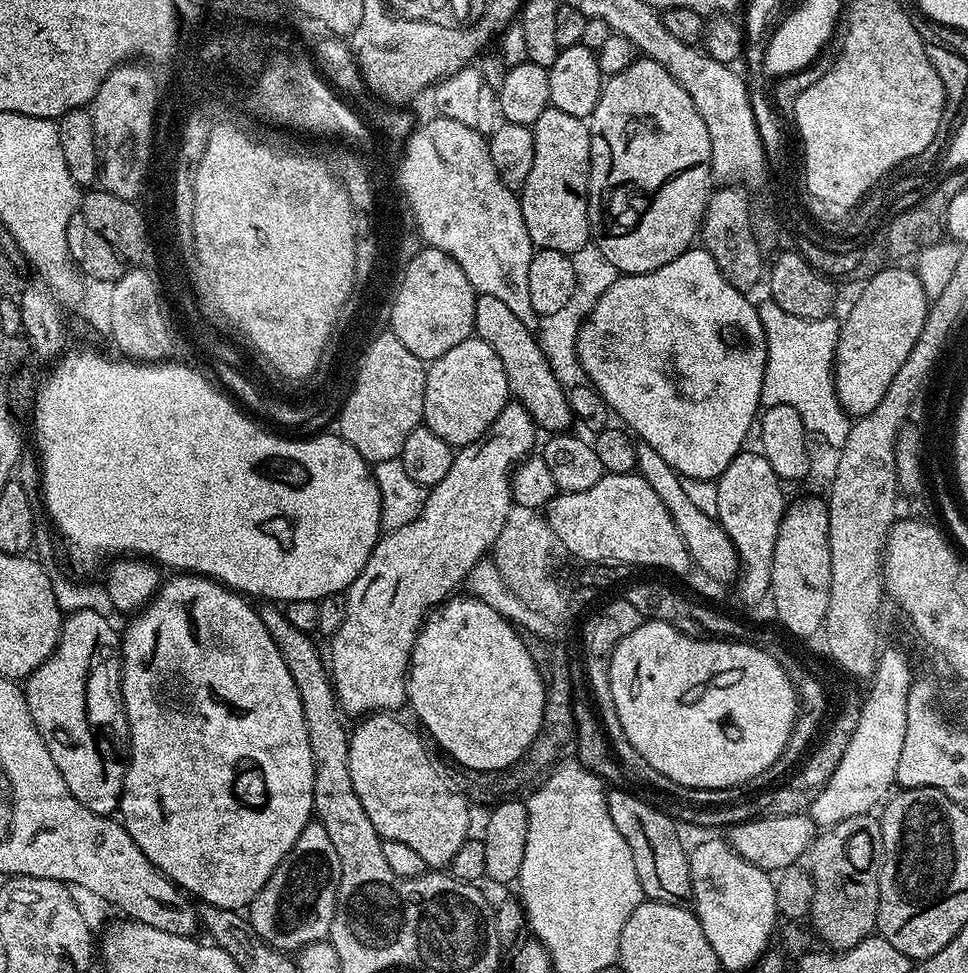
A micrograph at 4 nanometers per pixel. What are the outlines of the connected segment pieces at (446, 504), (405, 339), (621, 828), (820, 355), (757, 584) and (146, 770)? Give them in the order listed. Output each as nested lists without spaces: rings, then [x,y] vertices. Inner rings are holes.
[[[510,402],[502,410],[502,414],[498,414],[498,418],[494,418],[492,425],[488,427],[488,432],[482,434],[482,438],[478,438],[474,442],[470,442],[465,448],[459,449],[453,455],[452,465],[446,478],[442,478],[442,482],[431,485],[430,491],[424,497],[424,505],[418,514],[418,518],[414,518],[408,524],[403,524],[397,528],[385,531],[380,539],[376,541],[374,550],[370,554],[370,558],[366,562],[366,566],[358,574],[358,578],[346,590],[348,605],[346,606],[346,622],[342,622],[342,626],[337,630],[336,635],[331,637],[332,644],[332,660],[330,656],[330,679],[332,686],[336,691],[336,698],[340,701],[340,707],[349,717],[363,717],[365,714],[374,712],[391,713],[392,708],[405,707],[406,697],[408,694],[408,665],[412,658],[412,647],[416,641],[416,634],[420,631],[421,624],[424,623],[430,610],[435,609],[445,598],[451,597],[457,591],[459,584],[463,585],[468,579],[468,575],[472,572],[472,568],[479,560],[485,559],[489,555],[490,549],[493,547],[499,532],[506,522],[507,512],[513,507],[512,499],[512,478],[511,471],[533,451],[532,448],[536,444],[536,435],[538,429],[532,415],[527,412],[519,402]]]
[[[421,247],[403,268],[402,275],[391,297],[390,331],[392,331],[419,360],[431,362],[446,354],[458,342],[473,335],[476,289],[470,286],[470,278],[442,250]]]
[[[612,790],[608,792],[608,809],[610,810],[610,818],[614,821],[614,826],[618,826],[618,834],[622,834],[622,838],[626,838],[626,846],[630,846],[630,854],[634,854],[634,870],[638,870],[638,882],[644,887],[645,897],[649,900],[657,900],[658,902],[666,902],[667,904],[683,904],[687,905],[692,898],[692,879],[690,878],[690,866],[688,865],[688,853],[682,848],[679,836],[676,833],[677,821],[666,813],[659,812],[652,804],[647,804],[644,800],[639,800],[632,792],[618,792],[622,790]]]
[[[771,300],[760,302],[757,308],[767,336],[767,364],[763,374],[761,403],[765,407],[794,406],[804,428],[811,435],[820,436],[834,450],[840,449],[849,437],[852,420],[837,400],[832,378],[839,321],[832,316],[826,319],[797,318]]]
[[[740,451],[715,481],[718,496],[715,518],[724,528],[737,552],[741,598],[748,604],[760,604],[769,599],[772,591],[774,542],[778,542],[778,526],[786,507],[785,485],[780,476],[774,474],[774,466],[766,462],[763,452],[748,451]]]
[[[172,574],[169,576],[172,577],[169,580],[167,577],[161,583],[160,589],[153,594],[151,600],[144,605],[140,612],[129,619],[132,621],[125,626],[124,632],[122,628],[122,639],[120,642],[120,699],[124,705],[124,719],[128,725],[127,739],[130,741],[130,752],[132,748],[132,760],[130,756],[126,764],[124,792],[120,796],[118,816],[123,823],[124,829],[130,834],[130,838],[134,838],[138,850],[142,850],[142,854],[146,854],[149,862],[160,873],[168,877],[177,888],[187,893],[189,897],[195,898],[197,901],[205,904],[213,904],[219,908],[244,910],[251,905],[255,896],[260,895],[262,886],[266,886],[266,882],[272,877],[276,867],[284,861],[286,854],[294,846],[294,842],[298,842],[298,834],[302,834],[302,830],[310,823],[314,816],[312,806],[312,795],[314,794],[314,762],[312,761],[310,742],[306,734],[306,718],[302,714],[302,702],[298,698],[298,686],[294,686],[294,678],[290,678],[290,670],[286,670],[286,662],[280,657],[278,646],[270,638],[270,630],[266,630],[259,611],[255,607],[252,609],[248,605],[251,603],[241,593],[224,587],[223,584],[213,580],[211,576],[198,576],[195,574]],[[204,600],[208,600],[208,608],[200,608],[200,604],[204,604]]]

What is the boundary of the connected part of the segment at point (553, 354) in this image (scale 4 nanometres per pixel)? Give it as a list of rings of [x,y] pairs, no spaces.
[[[589,242],[586,247],[580,248],[571,257],[575,270],[574,292],[570,294],[566,306],[558,310],[557,314],[540,317],[539,326],[536,329],[540,348],[546,354],[547,361],[554,370],[555,378],[566,390],[587,383],[587,376],[576,356],[577,334],[589,313],[592,312],[593,306],[596,305],[596,300],[612,285],[618,275],[616,269],[610,266],[606,256],[598,250],[594,242]]]

